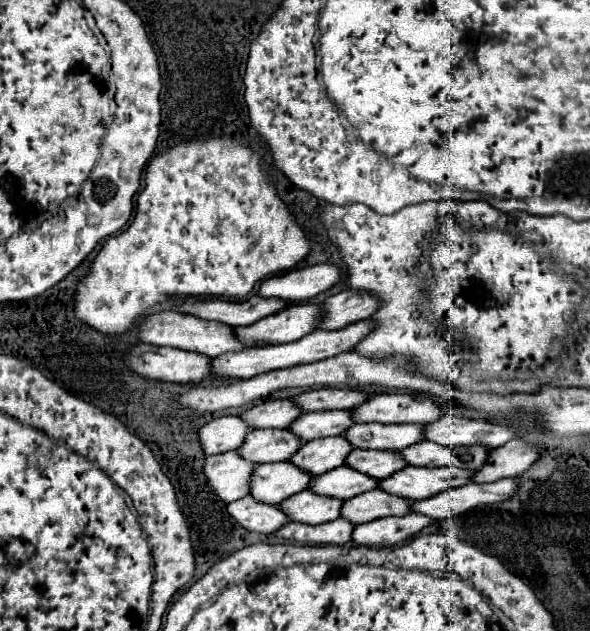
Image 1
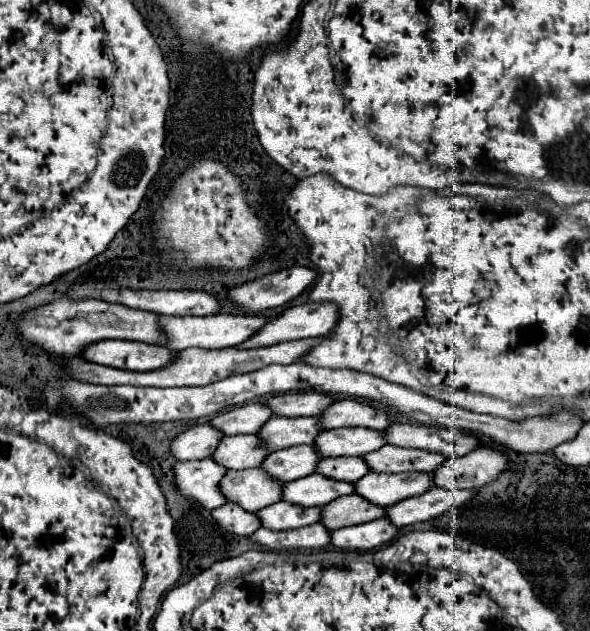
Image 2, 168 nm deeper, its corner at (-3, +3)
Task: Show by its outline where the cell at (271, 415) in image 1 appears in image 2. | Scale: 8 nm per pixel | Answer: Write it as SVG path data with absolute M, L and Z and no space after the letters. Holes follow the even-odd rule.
M250 403L226 413L218 413L210 423L214 429L222 431L224 437L258 433L258 429L272 417L272 411L262 403Z

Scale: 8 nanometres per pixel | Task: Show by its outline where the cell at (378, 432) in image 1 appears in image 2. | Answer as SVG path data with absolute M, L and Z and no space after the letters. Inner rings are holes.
M344 427L322 431L316 435L314 449L320 457L364 457L364 453L380 449L384 437L382 431L362 429L362 427Z

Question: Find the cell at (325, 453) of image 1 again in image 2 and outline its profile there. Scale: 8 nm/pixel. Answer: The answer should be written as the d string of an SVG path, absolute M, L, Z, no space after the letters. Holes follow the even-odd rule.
M298 445L298 447L288 447L268 453L260 469L272 479L280 483L288 483L306 477L308 473L314 473L318 459L320 457L316 455L316 449L312 445Z

